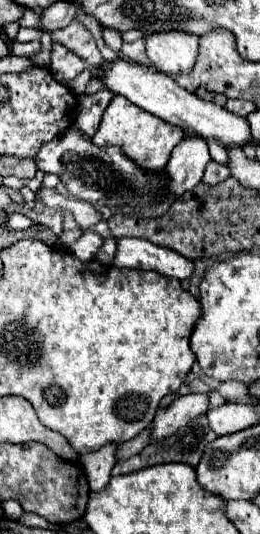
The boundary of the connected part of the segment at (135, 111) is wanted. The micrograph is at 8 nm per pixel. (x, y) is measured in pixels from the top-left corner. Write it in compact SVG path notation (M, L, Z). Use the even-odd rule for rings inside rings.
M115 95L109 107L103 113L101 125L93 137L99 147L119 145L127 157L131 157L139 167L147 171L163 171L173 147L185 137L185 133L177 125L167 125L167 121L159 121L159 117L151 117L151 113L143 113L137 105L131 105L125 97Z

